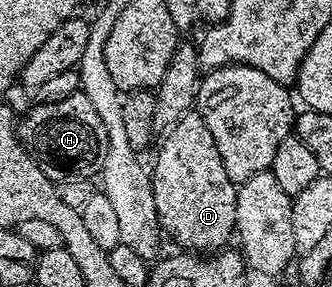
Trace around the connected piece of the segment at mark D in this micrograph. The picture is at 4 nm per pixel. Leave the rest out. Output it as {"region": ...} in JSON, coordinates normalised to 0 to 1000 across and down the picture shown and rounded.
{"region":[[[587,383],[569,390],[554,411],[542,411],[542,425],[530,425],[530,439],[518,456],[497,463],[488,502],[488,519],[476,530],[476,561],[458,571],[458,617],[464,634],[470,732],[476,735],[476,770],[485,791],[515,808],[542,847],[551,850],[551,868],[581,871],[596,885],[633,885],[648,871],[669,871],[684,861],[681,850],[711,808],[711,704],[717,700],[717,662],[711,645],[687,620],[687,592],[675,592],[675,564],[663,551],[663,523],[651,523],[651,481],[639,481],[639,453],[627,453],[627,425],[614,425],[605,387]]]}

